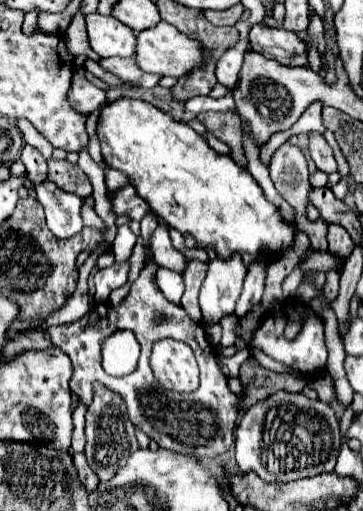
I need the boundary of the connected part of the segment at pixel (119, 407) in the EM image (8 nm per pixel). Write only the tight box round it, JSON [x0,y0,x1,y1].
[86,385,140,481]

